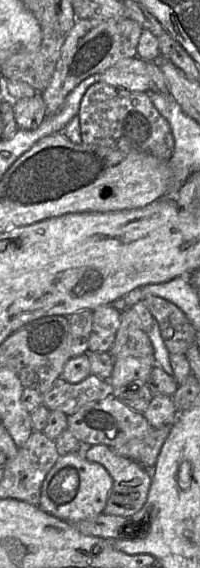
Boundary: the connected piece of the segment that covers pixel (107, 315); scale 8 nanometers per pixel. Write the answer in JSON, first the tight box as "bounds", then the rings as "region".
{"bounds":[89,305,121,352],"region":[[[102,305],[93,311],[93,325],[89,339],[89,352],[110,352],[121,323],[121,312]]]}

